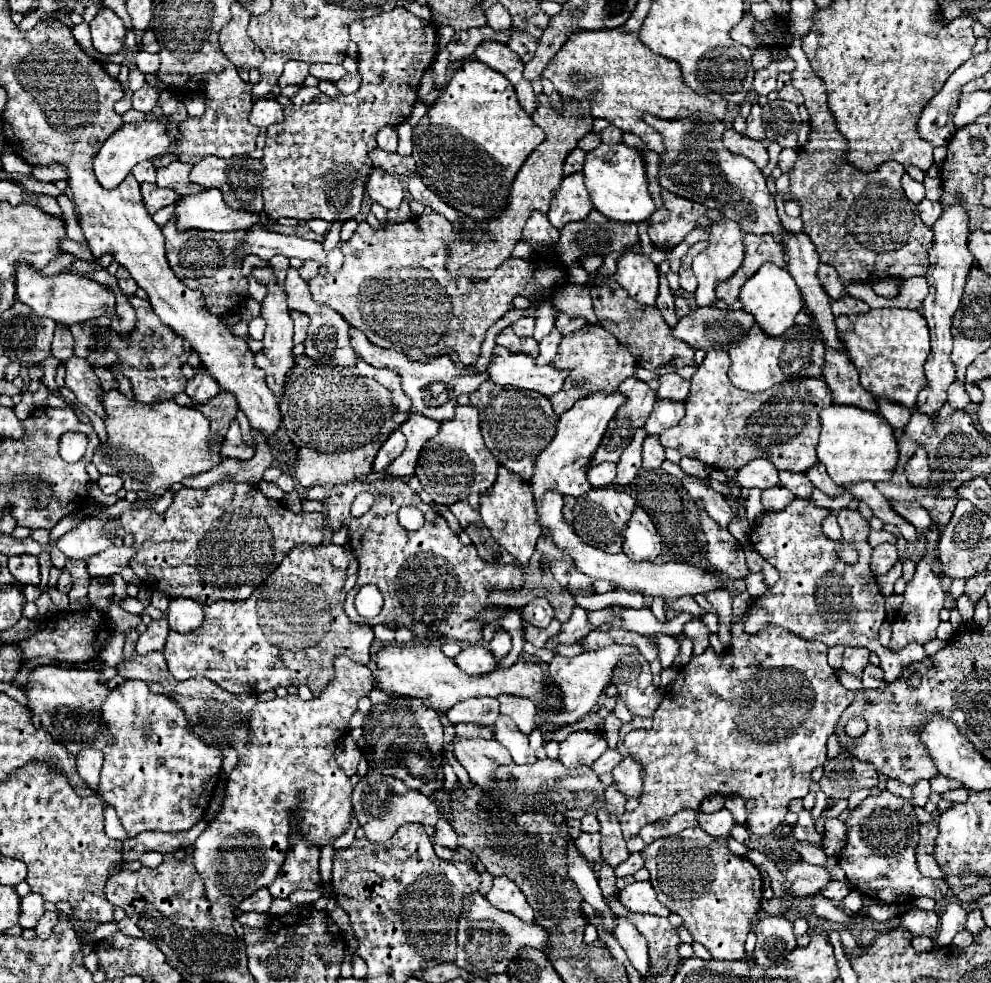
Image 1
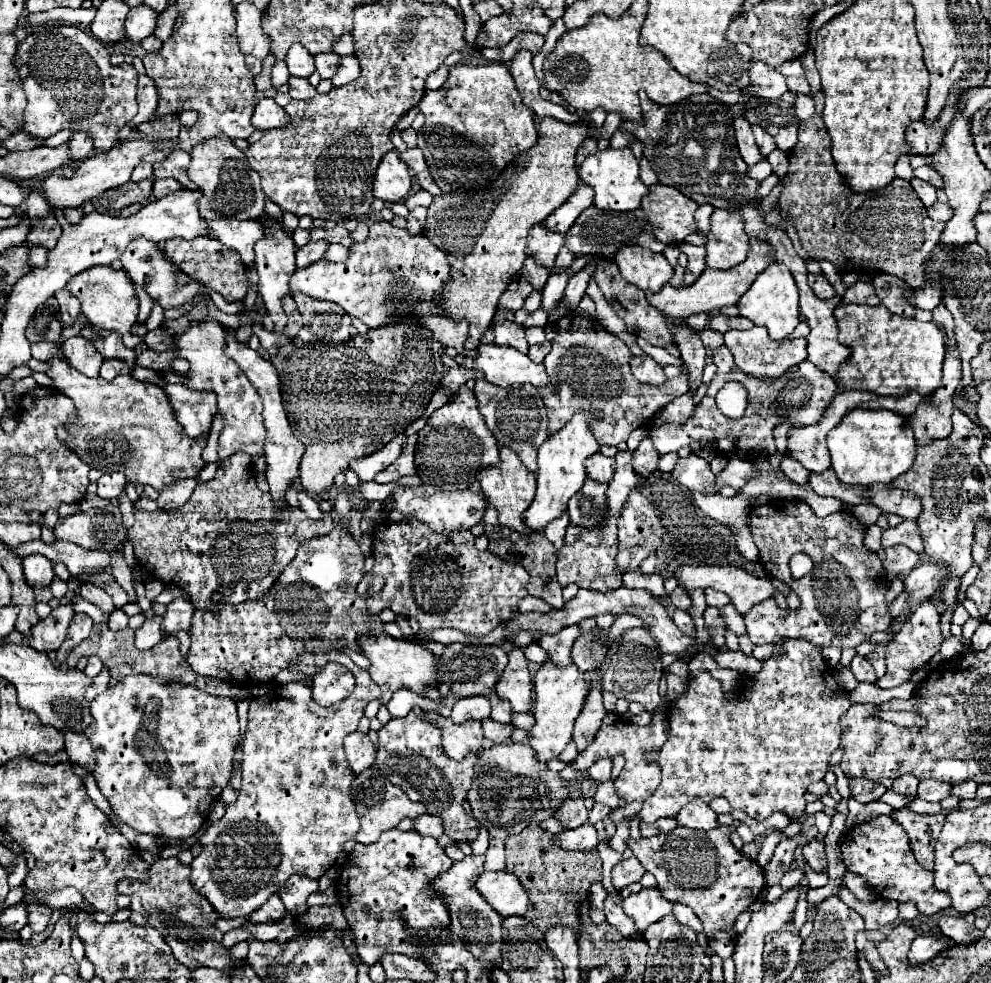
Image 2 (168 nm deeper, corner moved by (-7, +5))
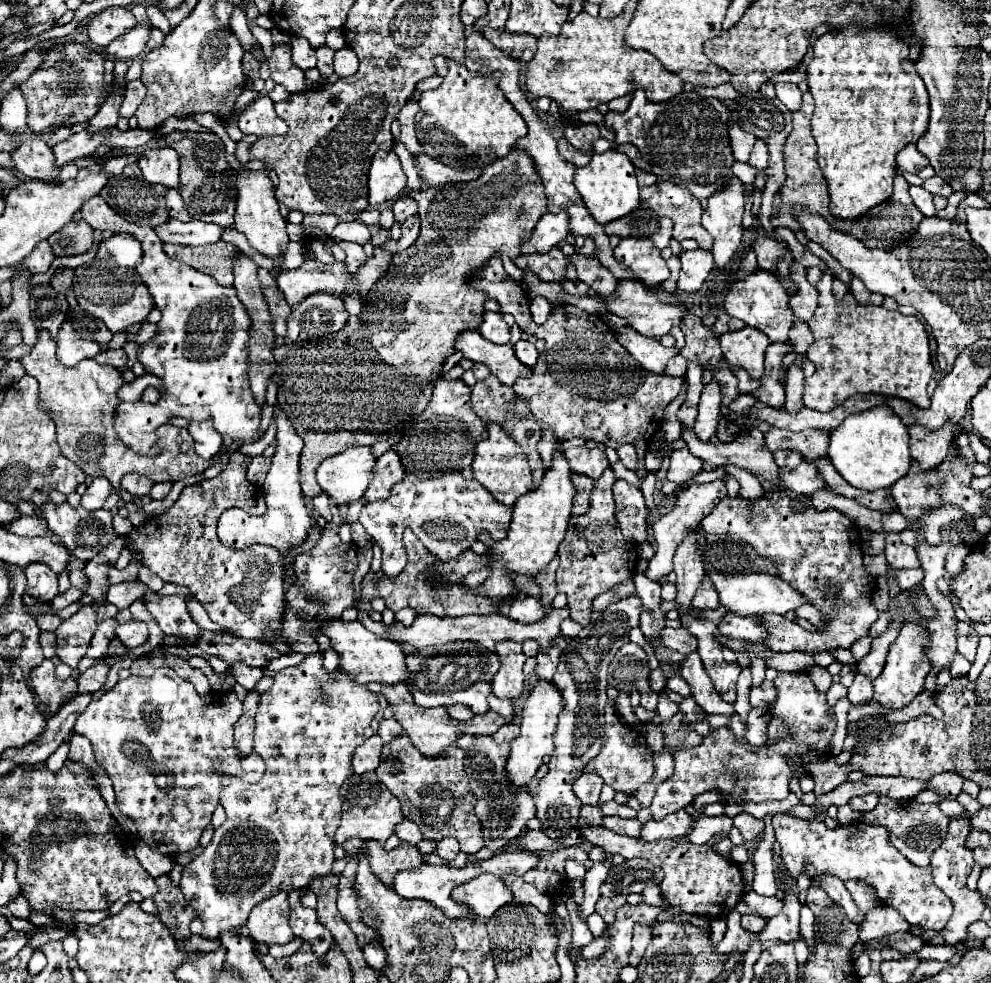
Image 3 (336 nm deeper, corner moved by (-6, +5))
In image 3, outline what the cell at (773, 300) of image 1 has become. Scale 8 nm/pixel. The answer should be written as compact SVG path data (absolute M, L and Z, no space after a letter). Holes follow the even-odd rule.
M754 271L750 277L736 281L724 295L724 311L730 317L742 319L748 327L754 327L768 335L772 343L788 341L788 331L792 327L792 311L788 307L788 293L782 289L780 281L768 271Z

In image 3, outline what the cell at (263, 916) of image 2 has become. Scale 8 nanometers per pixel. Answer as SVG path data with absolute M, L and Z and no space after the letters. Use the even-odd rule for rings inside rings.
M278 893L250 911L246 927L250 929L254 941L258 943L286 945L294 939L294 933L288 925L288 917L290 917L288 893Z

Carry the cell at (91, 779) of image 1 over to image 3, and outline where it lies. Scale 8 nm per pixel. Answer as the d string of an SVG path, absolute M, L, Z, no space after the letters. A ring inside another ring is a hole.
M74 733L70 737L68 745L70 745L70 755L68 757L72 761L78 761L78 763L88 765L88 767L96 767L96 761L94 761L94 755L92 755L92 745L90 745L90 741L86 737Z

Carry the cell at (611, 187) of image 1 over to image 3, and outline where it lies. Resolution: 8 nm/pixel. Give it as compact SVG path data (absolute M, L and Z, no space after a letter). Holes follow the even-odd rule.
M610 149L602 155L594 153L590 165L578 167L574 173L574 185L576 185L578 193L582 195L582 201L584 201L586 209L590 211L590 215L602 225L632 213L640 205L634 165L624 153L618 153L614 149Z

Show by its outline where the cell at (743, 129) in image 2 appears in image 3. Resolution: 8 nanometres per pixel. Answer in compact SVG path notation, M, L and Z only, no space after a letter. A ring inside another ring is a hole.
M730 127L730 147L732 147L732 153L734 153L734 159L736 161L748 161L750 157L750 151L752 151L752 145L756 141L756 137L752 133L746 133L742 131L740 127Z

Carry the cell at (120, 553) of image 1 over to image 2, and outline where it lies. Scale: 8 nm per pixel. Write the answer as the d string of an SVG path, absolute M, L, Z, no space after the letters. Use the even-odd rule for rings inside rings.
M41 539L29 541L13 549L19 557L27 557L31 553L45 555L53 563L65 563L71 575L81 575L81 573L95 573L95 571L107 571L111 569L111 557L113 551L101 551L101 549L81 549L75 543L67 541L55 541L53 545L43 543Z

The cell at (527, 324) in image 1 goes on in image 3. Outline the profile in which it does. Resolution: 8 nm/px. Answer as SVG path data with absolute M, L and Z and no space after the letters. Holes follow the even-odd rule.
M534 297L534 299L530 301L530 313L532 313L534 323L542 325L542 323L548 319L550 311L552 311L552 307L550 307L550 303L548 303L544 297Z

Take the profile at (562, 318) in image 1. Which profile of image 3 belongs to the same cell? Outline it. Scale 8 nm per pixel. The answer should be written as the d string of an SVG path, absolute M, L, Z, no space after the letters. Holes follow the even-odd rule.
M562 279L562 289L570 295L592 295L592 289L578 279Z

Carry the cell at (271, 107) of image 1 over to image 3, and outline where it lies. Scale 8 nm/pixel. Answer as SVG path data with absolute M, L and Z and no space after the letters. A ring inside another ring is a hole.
M260 95L254 99L238 117L238 127L244 135L284 135L288 125L274 113L274 103L268 95Z

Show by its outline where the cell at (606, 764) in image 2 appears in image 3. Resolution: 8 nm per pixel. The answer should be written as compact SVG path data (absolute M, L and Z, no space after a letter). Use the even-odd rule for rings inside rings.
M582 773L582 775L576 779L572 791L574 791L574 795L576 795L582 803L596 805L596 803L598 803L598 797L600 797L602 785L604 785L604 781L602 781L602 777L598 777L596 773Z

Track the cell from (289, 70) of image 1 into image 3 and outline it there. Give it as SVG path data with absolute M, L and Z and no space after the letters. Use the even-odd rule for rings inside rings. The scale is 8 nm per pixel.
M294 37L292 39L292 61L300 69L314 69L316 67L316 53L310 47L310 43L304 37Z

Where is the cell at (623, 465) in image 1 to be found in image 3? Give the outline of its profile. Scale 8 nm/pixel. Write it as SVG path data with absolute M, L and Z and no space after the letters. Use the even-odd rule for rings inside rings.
M606 469L598 481L594 481L594 489L590 495L590 509L584 515L570 517L570 529L566 531L566 539L558 549L560 567L556 571L556 587L564 591L568 597L570 619L586 627L592 621L592 601L600 593L606 593L614 585L630 579L636 571L638 551L632 541L622 537L618 529L618 521L614 517L614 495L612 485L616 477L612 469Z

